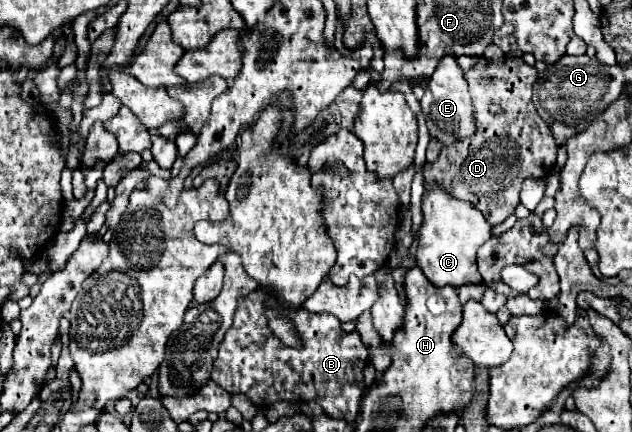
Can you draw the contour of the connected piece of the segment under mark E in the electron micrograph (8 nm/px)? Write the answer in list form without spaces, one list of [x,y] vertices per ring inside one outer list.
[[[447,52],[441,58],[435,74],[427,82],[425,96],[421,100],[421,108],[423,108],[423,114],[427,118],[429,134],[433,138],[437,138],[443,146],[449,146],[461,138],[473,136],[475,126],[473,126],[473,106],[471,106],[469,86],[467,86],[463,70],[457,64],[457,56],[453,52]]]

